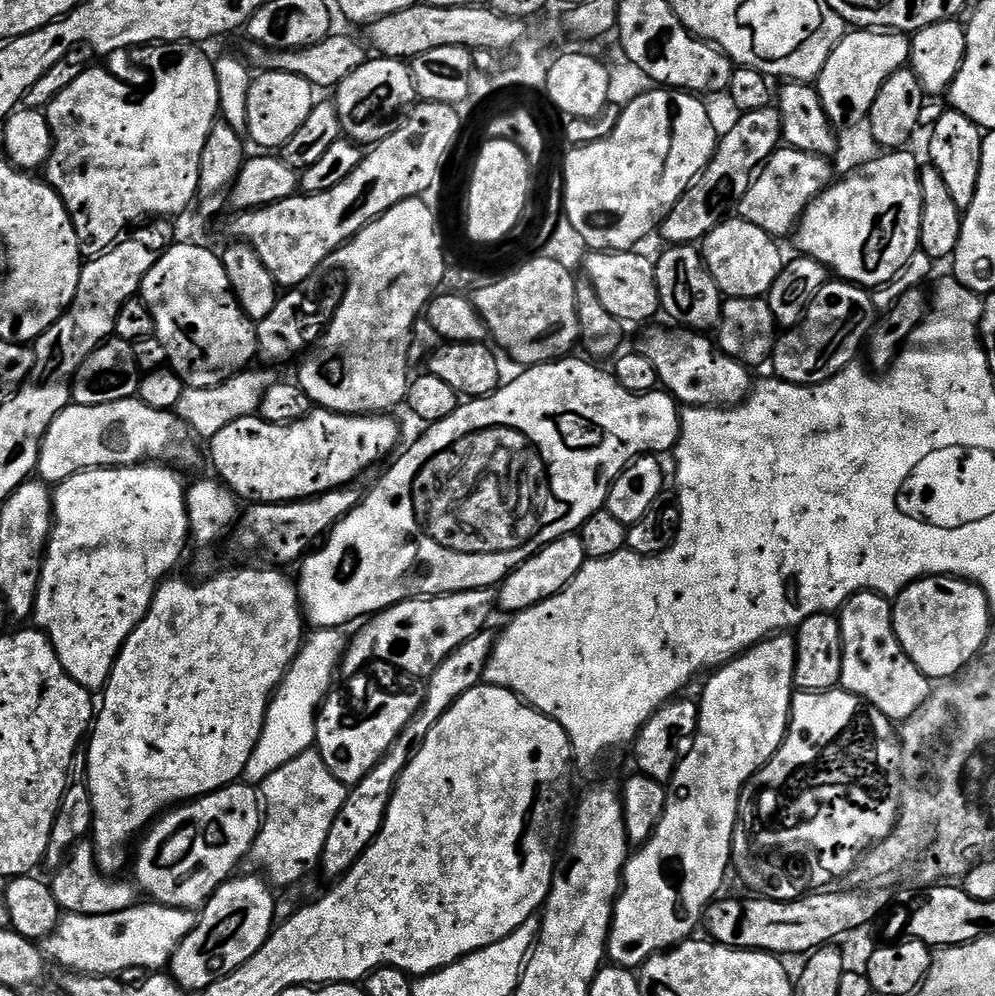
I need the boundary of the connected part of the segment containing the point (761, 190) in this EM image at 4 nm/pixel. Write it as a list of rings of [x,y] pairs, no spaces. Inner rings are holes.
[[[781,146],[756,173],[750,190],[738,202],[739,219],[758,226],[758,230],[766,230],[766,234],[777,238],[791,237],[796,225],[813,200],[833,183],[832,168],[827,159],[803,152],[797,148]]]

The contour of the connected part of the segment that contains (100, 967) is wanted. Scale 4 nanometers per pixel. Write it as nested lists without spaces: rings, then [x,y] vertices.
[[[137,902],[117,913],[97,916],[65,915],[59,926],[43,941],[45,957],[57,960],[64,970],[90,976],[128,974],[131,968],[164,970],[171,965],[172,955],[196,928],[198,916],[187,908],[171,908],[155,902]]]

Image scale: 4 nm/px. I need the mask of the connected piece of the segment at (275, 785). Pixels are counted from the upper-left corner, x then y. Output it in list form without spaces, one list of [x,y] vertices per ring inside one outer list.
[[[315,750],[298,754],[298,758],[286,762],[286,766],[274,770],[274,774],[264,780],[262,823],[250,856],[260,863],[259,871],[269,885],[280,890],[289,888],[319,865],[330,826],[334,826],[334,818],[338,818],[338,810],[342,810],[346,802],[348,789],[349,785],[338,782],[338,778],[330,774],[330,766],[322,762],[322,754]]]

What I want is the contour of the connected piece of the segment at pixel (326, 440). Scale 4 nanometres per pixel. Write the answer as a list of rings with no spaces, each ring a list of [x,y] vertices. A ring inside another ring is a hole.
[[[313,407],[307,416],[294,421],[293,424],[272,424],[259,414],[238,418],[238,422],[222,426],[218,434],[210,437],[212,464],[221,476],[217,477],[225,489],[241,501],[286,504],[293,500],[311,500],[312,497],[321,496],[335,488],[349,487],[367,468],[374,467],[379,460],[387,461],[401,447],[400,424],[391,420],[392,418],[388,414],[347,416],[341,412],[331,412],[318,407]]]

